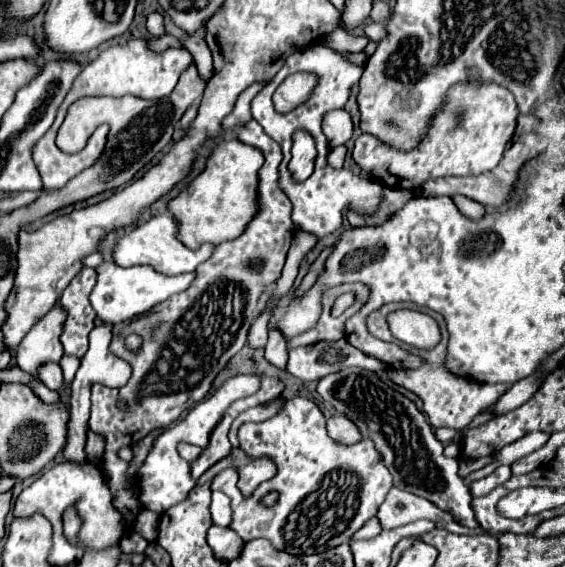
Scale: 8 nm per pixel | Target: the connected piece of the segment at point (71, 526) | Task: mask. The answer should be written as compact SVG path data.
M68 509L68 511L66 511L66 517L64 517L64 533L70 535L70 541L72 541L72 543L76 543L78 527L80 527L80 519L76 517L76 511L74 511L74 509Z

